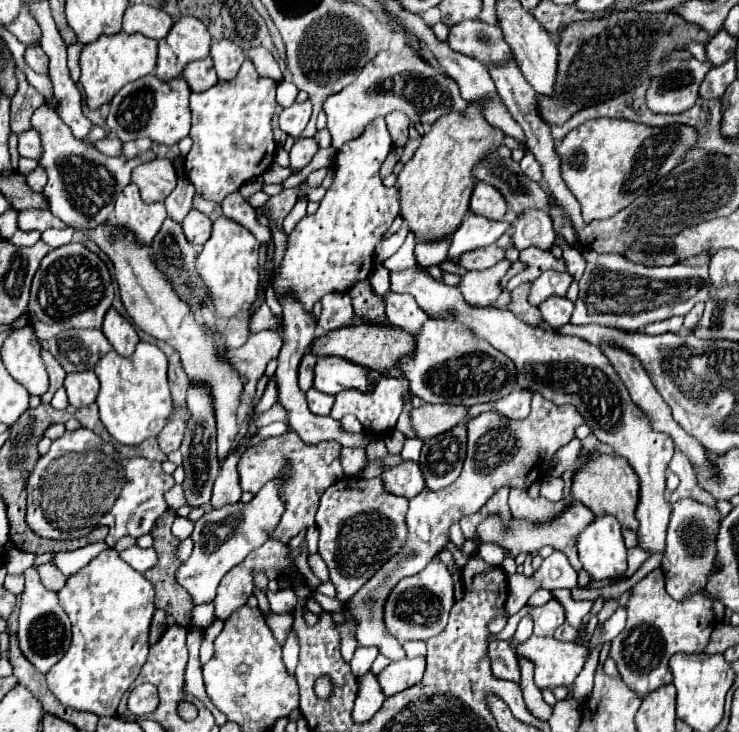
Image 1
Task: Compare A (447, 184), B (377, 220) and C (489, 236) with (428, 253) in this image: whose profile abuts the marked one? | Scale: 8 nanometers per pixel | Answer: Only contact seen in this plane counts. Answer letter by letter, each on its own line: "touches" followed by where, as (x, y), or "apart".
A: touches (433, 239)
B: apart
C: touches (449, 247)

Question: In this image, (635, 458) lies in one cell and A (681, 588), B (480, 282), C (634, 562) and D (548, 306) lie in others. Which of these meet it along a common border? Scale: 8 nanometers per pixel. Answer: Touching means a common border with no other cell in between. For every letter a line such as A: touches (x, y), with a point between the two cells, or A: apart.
A: touches (667, 528)
B: touches (462, 296)
C: touches (645, 549)
D: touches (548, 326)

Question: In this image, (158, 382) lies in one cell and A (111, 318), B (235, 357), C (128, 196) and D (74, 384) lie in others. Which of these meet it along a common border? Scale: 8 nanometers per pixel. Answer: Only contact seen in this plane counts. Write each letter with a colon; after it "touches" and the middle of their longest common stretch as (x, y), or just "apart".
A: touches (126, 355)
B: apart
C: apart
D: touches (99, 384)

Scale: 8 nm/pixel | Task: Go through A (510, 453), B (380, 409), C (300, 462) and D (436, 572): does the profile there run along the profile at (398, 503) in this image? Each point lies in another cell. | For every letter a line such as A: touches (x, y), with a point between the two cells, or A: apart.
A: touches (390, 557)
B: apart
C: touches (321, 496)
D: apart

